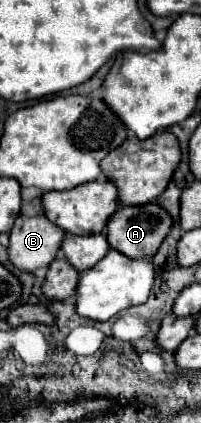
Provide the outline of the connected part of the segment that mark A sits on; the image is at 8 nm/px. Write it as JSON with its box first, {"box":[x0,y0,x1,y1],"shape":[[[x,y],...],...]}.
{"box":[107,202,173,258],"shape":[[[149,202],[147,206],[145,204],[123,206],[113,214],[113,218],[107,224],[107,240],[111,248],[123,252],[129,258],[143,258],[143,256],[153,256],[153,252],[157,252],[165,236],[171,232],[171,228],[173,228],[171,214],[157,202]]]}

